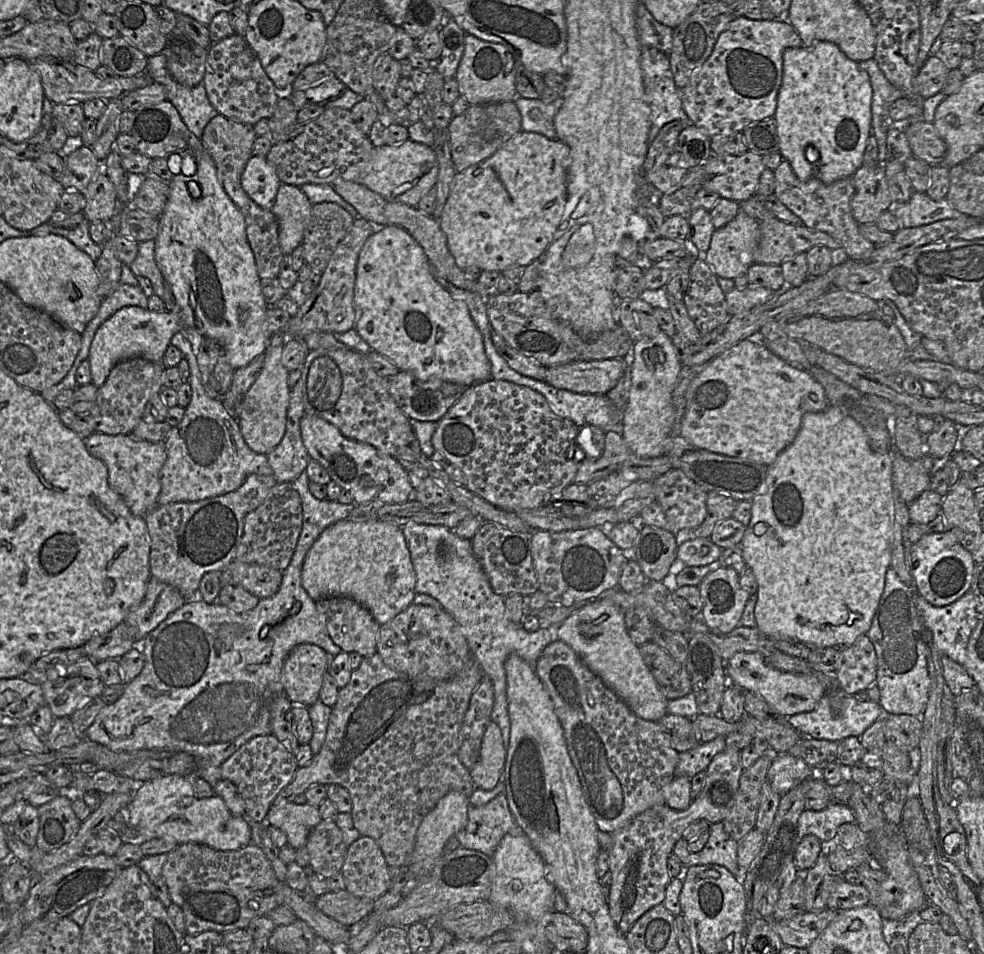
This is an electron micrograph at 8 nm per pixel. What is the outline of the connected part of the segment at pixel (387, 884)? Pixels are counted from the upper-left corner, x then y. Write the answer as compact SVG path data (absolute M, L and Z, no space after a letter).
M361 836L348 847L341 873L348 892L372 901L389 892L392 884L382 850L368 836Z

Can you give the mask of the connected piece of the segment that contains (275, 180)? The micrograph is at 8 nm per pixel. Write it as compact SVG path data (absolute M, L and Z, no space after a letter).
M252 155L241 175L241 186L259 206L271 210L282 183L274 166L264 156Z

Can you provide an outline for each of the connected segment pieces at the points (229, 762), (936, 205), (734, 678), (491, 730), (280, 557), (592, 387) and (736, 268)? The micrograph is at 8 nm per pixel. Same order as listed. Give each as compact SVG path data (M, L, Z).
M273 734L256 736L242 745L221 765L221 778L230 780L245 802L245 817L266 823L268 811L280 791L294 778L298 769L295 756Z
M917 191L912 193L907 202L893 202L888 211L897 218L899 229L919 227L965 215L952 208L945 198L934 201L926 192Z
M737 652L726 661L726 673L730 685L761 697L772 710L785 717L814 710L825 695L825 687L816 677L778 670L758 652Z
M491 720L482 738L479 759L469 771L475 787L490 791L502 781L505 759L500 728Z
M292 482L277 483L264 502L247 514L235 560L283 571L293 557L302 526L303 509L298 491Z
M626 359L574 361L546 367L545 382L580 394L606 395L623 376Z
M743 210L724 226L712 233L710 246L705 253L705 261L713 272L722 278L735 279L747 270L753 261L753 253L760 238L759 223Z

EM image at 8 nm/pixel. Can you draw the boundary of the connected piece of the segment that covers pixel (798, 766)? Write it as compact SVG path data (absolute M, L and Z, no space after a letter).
M787 752L774 754L767 772L772 789L783 796L814 775L814 770L801 758Z

